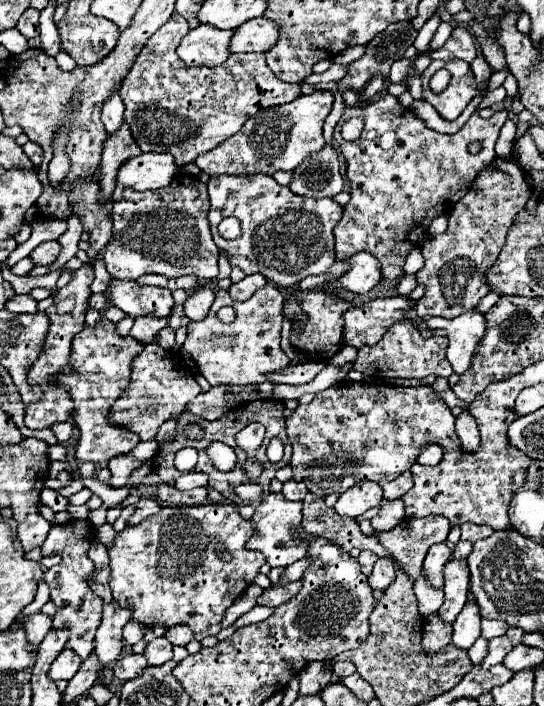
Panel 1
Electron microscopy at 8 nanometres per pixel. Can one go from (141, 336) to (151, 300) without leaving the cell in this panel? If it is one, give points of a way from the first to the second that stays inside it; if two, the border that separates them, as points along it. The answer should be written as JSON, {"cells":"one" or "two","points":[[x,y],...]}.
{"cells":"two","points":[[134,318],[170,318]]}

